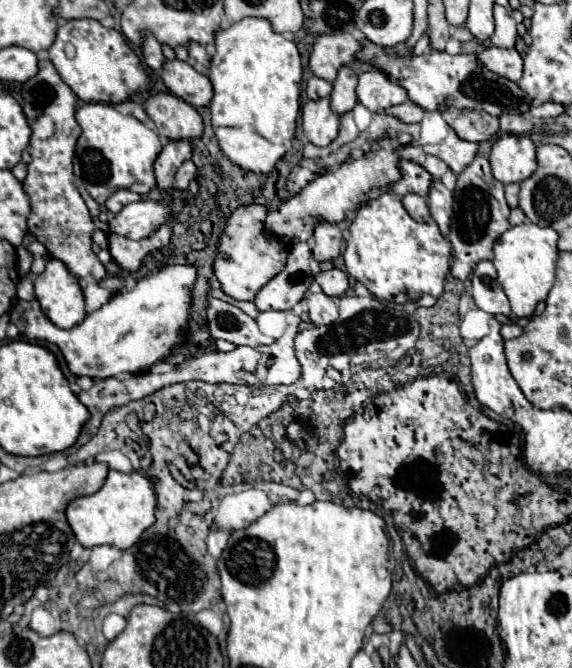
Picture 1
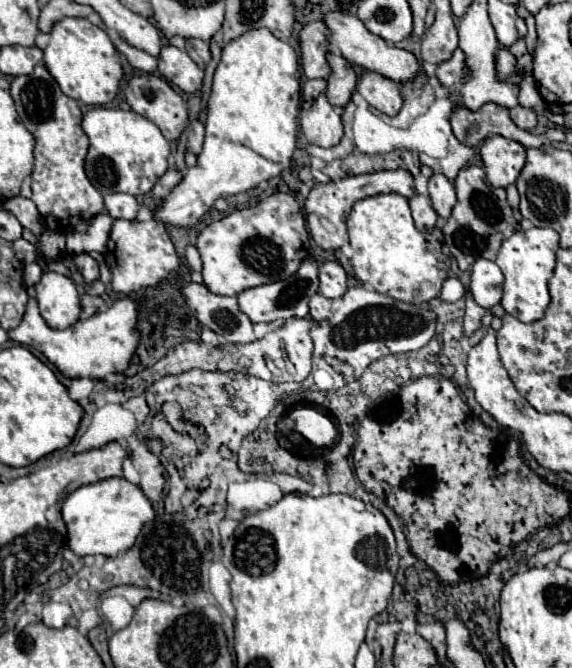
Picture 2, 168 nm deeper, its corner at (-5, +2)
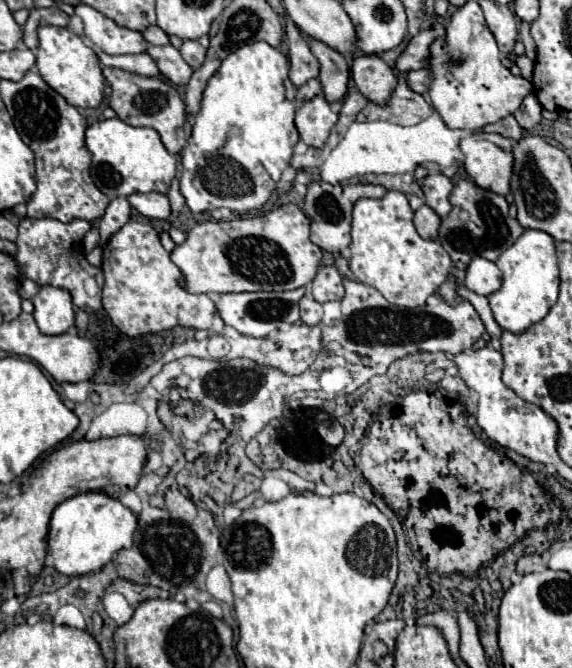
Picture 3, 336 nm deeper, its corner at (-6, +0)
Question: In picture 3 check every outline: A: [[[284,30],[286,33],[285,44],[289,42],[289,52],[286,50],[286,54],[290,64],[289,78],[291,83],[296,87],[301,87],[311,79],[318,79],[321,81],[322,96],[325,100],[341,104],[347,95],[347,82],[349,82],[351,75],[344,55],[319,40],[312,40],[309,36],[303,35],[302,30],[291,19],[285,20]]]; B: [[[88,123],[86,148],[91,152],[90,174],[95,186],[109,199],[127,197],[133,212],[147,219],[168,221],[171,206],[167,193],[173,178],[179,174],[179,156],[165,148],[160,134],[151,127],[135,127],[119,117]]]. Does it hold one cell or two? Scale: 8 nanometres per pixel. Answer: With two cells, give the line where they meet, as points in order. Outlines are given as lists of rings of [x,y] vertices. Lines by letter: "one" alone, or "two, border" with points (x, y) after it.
A: two, border (304, 35), (310, 51), (320, 66), (318, 79)
B: two, border (165, 195), (160, 191), (148, 191), (131, 193), (127, 197)

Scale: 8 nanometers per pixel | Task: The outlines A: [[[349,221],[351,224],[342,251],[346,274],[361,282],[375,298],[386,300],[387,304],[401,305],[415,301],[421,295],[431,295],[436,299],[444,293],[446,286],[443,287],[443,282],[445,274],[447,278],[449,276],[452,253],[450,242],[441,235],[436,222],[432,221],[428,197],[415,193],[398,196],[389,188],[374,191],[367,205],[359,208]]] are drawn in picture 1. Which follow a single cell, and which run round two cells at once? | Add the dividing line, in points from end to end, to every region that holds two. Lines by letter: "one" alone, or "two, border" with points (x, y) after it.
A: two, border (401, 196), (402, 206), (413, 218), (419, 221), (431, 221)

